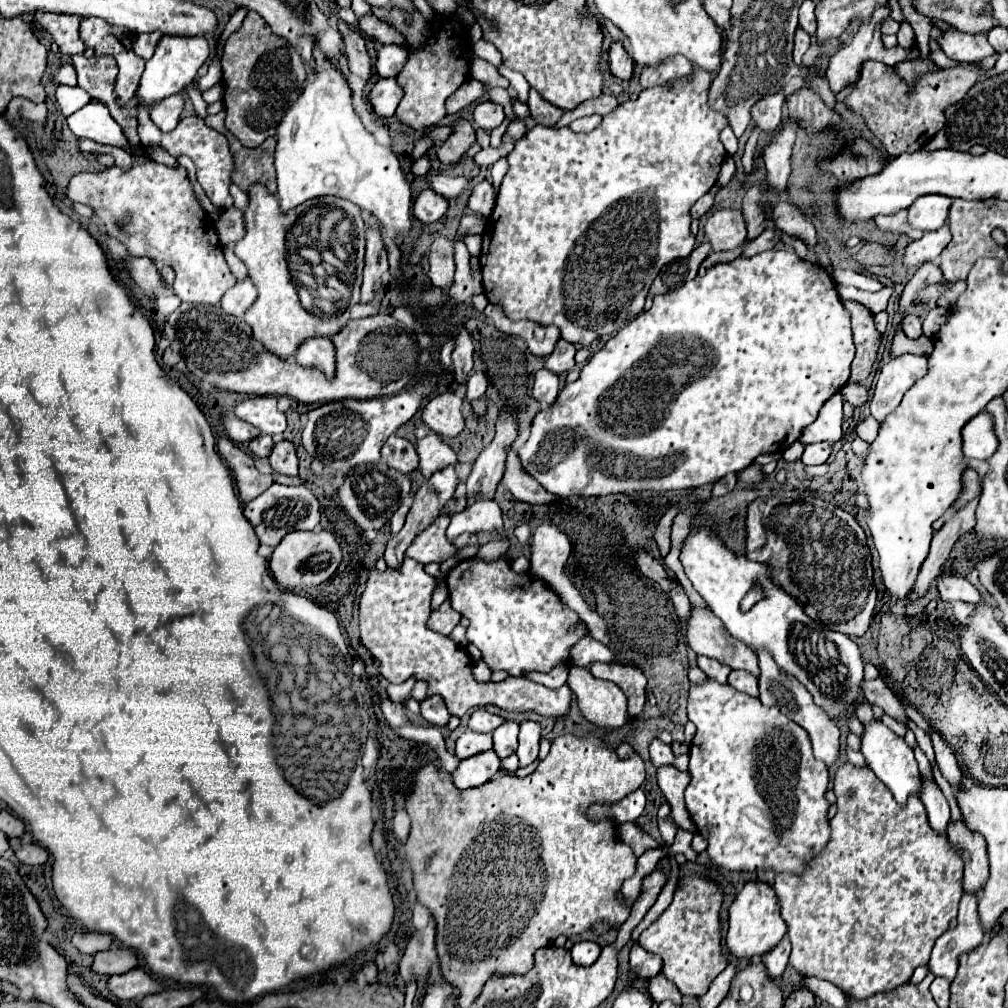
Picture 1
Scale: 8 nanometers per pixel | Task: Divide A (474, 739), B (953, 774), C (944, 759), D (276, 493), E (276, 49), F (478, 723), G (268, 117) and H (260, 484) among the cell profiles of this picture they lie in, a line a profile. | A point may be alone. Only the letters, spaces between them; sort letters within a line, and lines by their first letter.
A
B C
D
E G
F
H

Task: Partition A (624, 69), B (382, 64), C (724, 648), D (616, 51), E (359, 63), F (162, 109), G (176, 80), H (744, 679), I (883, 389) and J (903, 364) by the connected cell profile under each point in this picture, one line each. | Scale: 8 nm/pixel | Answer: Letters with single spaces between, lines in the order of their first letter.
A D
B
C
E
F
G
H
I J

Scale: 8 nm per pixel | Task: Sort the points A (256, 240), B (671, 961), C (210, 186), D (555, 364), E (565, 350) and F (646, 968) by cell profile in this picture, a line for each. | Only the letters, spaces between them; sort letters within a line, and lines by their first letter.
A
B
C
D E
F

